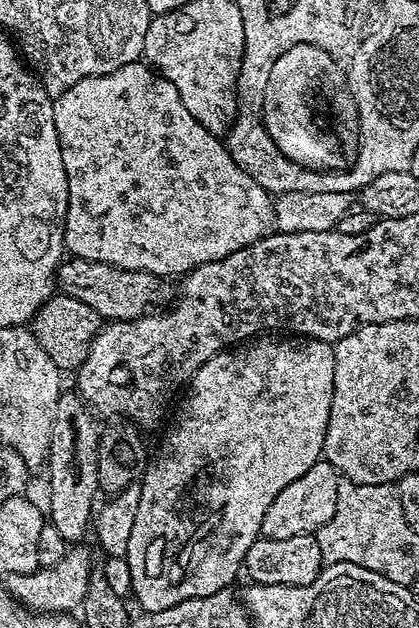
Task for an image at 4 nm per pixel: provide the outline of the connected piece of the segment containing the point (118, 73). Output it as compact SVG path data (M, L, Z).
M142 61L130 62L117 67L116 70L107 70L104 74L85 76L71 86L66 86L64 90L58 91L54 95L51 107L53 108L53 124L57 128L57 140L59 142L60 140L105 140L105 156L121 156L121 172L119 174L123 174L123 176L121 176L121 182L115 182L115 186L113 186L113 198L103 198L103 194L99 198L97 196L95 198L77 198L75 194L69 196L67 212L77 212L75 206L77 206L77 202L83 204L83 200L85 202L95 200L95 204L101 202L101 204L105 204L105 208L101 210L103 214L99 214L99 212L77 214L77 232L63 234L63 245L68 255L84 258L90 262L104 262L110 266L125 268L126 270L144 270L160 276L168 276L167 274L182 276L188 270L194 270L196 266L213 260L221 260L241 248L251 246L257 240L266 238L268 234L275 230L275 203L272 195L261 188L260 184L254 182L231 159L231 154L228 153L226 145L210 130L206 130L191 115L189 108L185 108L185 104L181 104L181 96L177 92L177 88L173 88L173 84L169 84L169 80L165 80L162 74L156 72L150 65L144 64Z

